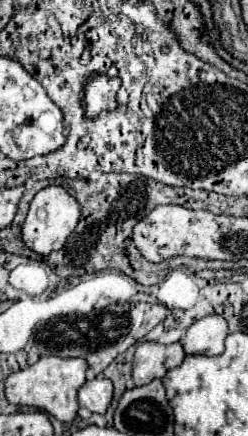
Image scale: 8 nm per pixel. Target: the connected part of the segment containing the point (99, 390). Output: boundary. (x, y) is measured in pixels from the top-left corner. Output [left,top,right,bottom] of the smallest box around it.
[79,377,113,413]

